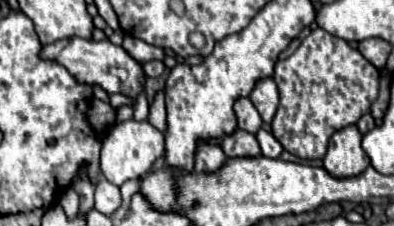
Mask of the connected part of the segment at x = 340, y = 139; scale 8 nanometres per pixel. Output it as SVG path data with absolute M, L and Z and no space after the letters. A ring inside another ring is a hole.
M356 126L342 128L332 134L328 152L324 156L324 170L334 178L350 178L362 174L370 158L366 158L366 152L360 146L362 134Z

